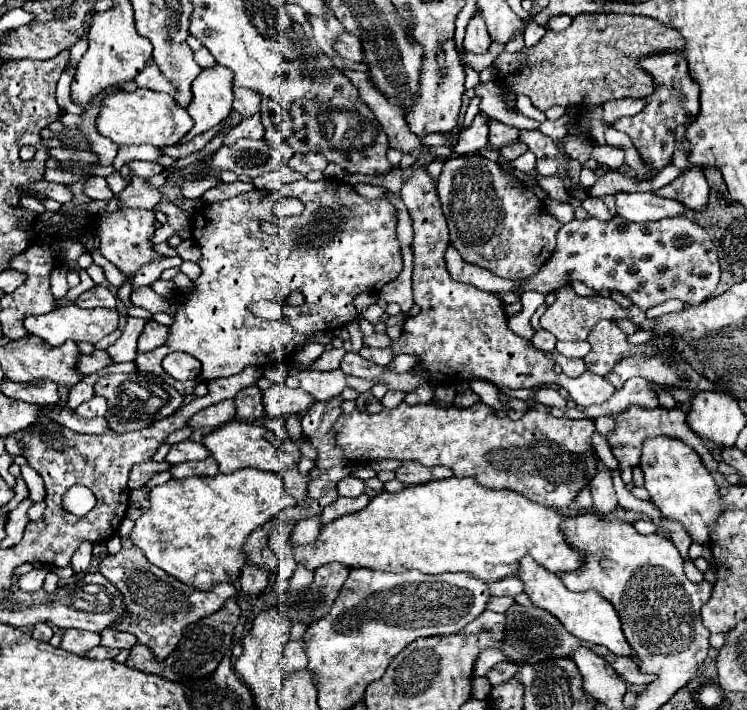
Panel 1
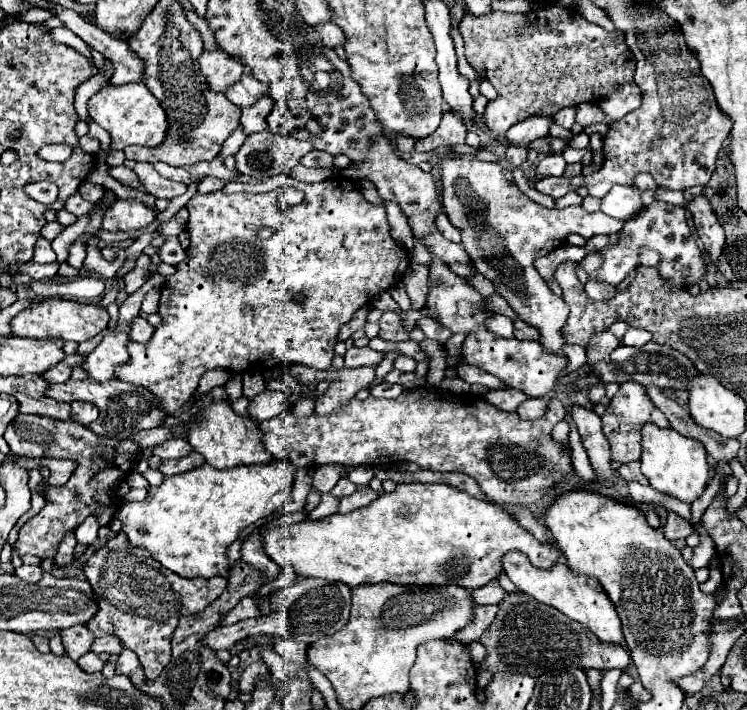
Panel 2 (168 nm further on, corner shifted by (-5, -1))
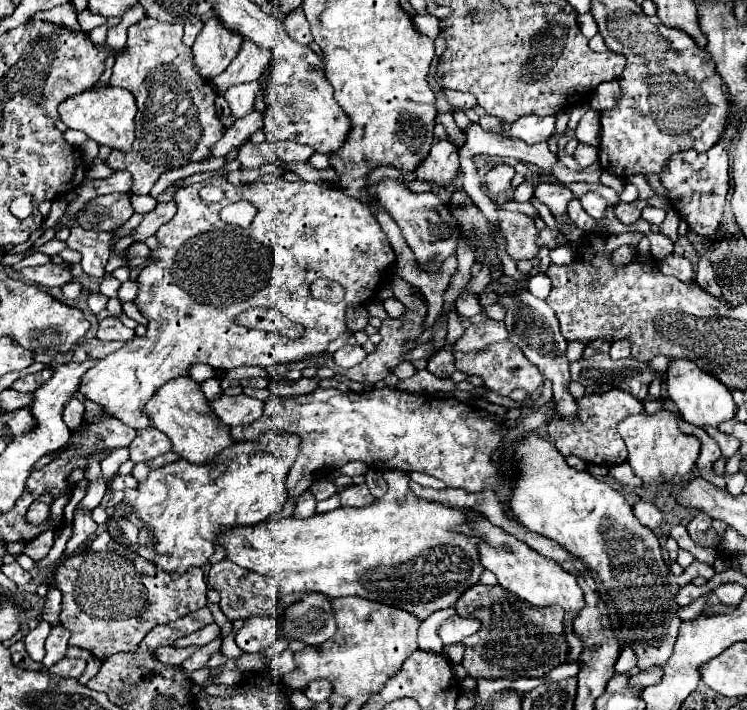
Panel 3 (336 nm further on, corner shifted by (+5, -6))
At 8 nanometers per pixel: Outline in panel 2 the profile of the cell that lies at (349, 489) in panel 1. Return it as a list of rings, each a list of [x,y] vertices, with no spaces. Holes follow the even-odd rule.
[[[341,478],[335,486],[333,486],[333,490],[331,490],[331,494],[333,496],[337,496],[337,498],[343,498],[343,496],[349,496],[349,494],[353,494],[357,490],[357,486],[349,480],[349,478]]]

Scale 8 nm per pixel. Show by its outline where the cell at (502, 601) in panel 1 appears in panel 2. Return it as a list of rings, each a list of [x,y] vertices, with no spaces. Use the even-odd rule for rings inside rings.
[[[477,606],[473,612],[475,612],[475,614],[471,616],[469,626],[465,626],[463,630],[457,630],[457,634],[453,636],[453,640],[463,642],[463,644],[475,642],[475,640],[491,626],[491,622],[495,620],[497,606]]]

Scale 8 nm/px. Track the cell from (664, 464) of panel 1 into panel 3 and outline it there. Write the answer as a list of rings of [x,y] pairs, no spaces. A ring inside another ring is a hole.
[[[661,411],[657,415],[633,415],[619,423],[619,433],[629,451],[629,465],[633,473],[641,477],[645,485],[673,485],[691,477],[695,461],[699,457],[699,439],[695,435],[685,435],[679,431],[675,415]]]

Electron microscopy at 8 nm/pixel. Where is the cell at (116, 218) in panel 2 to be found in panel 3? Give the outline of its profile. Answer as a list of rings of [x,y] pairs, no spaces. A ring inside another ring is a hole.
[[[111,193],[101,195],[91,201],[77,213],[77,219],[87,229],[97,231],[113,231],[129,221],[133,215],[133,207],[127,193]]]

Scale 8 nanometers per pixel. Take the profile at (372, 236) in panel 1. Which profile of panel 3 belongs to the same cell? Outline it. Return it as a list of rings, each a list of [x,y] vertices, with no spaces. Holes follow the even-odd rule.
[[[219,177],[179,189],[173,201],[177,203],[177,215],[157,231],[161,245],[159,249],[151,251],[155,263],[145,267],[137,277],[139,295],[135,303],[139,311],[149,319],[147,335],[133,337],[119,351],[99,359],[99,363],[83,375],[79,387],[79,393],[83,397],[99,403],[109,415],[135,429],[149,425],[145,403],[157,393],[157,387],[163,387],[177,375],[189,375],[189,369],[197,363],[207,363],[215,369],[227,371],[241,365],[271,367],[277,363],[295,363],[309,357],[319,357],[331,341],[347,331],[347,305],[365,305],[369,299],[373,299],[387,281],[387,269],[395,263],[395,253],[369,209],[361,201],[349,199],[349,195],[345,195],[337,187],[323,187],[307,181],[287,183],[279,179],[277,183],[249,185],[243,191],[241,185],[231,185],[223,177]],[[207,185],[223,189],[225,197],[219,203],[203,201],[199,191]],[[241,199],[251,201],[257,207],[257,215],[247,229],[231,227],[219,219],[219,211],[225,205]],[[319,277],[341,283],[345,289],[345,299],[341,303],[325,303],[313,299],[309,287]],[[253,307],[277,309],[287,319],[305,327],[303,337],[289,339],[237,325],[235,319],[239,317],[239,313]]]

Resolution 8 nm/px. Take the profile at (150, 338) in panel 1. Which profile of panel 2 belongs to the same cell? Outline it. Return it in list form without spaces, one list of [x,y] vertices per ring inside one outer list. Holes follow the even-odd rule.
[[[137,316],[137,318],[133,318],[133,322],[129,326],[129,338],[135,340],[135,342],[147,342],[151,338],[153,330],[155,328],[145,318],[139,318]]]

